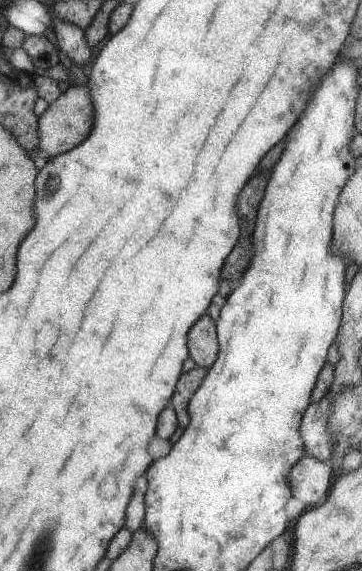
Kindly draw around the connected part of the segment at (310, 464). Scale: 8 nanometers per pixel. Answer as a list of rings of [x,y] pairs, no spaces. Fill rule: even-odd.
[[[309,455],[297,460],[288,476],[292,493],[297,500],[313,506],[325,500],[331,482],[331,468],[327,461],[318,461]]]

